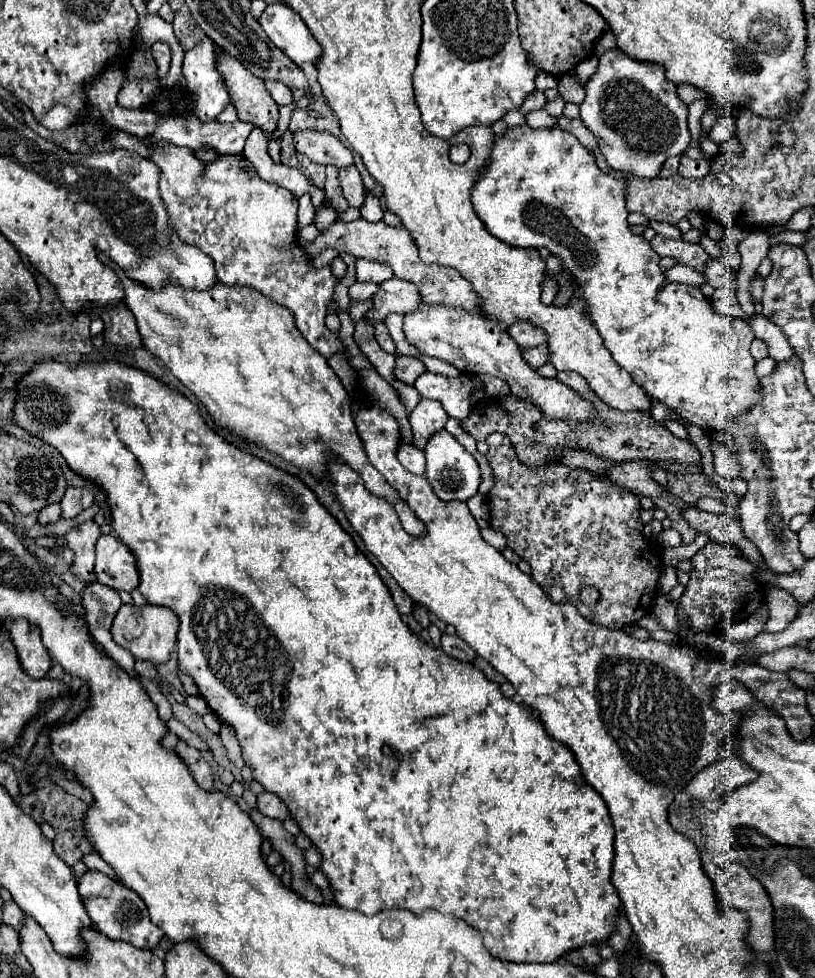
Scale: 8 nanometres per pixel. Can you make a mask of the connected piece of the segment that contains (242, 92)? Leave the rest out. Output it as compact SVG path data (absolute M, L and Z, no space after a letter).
M224 54L224 62L220 62L220 74L228 78L228 90L232 90L232 104L242 122L250 122L256 128L272 134L278 126L278 106L268 98L268 90L264 90L264 82L256 78L252 72L244 70L240 62L228 58Z

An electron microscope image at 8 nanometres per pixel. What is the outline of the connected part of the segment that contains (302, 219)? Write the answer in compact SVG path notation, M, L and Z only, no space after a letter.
M310 194L300 196L300 208L298 208L298 230L302 230L304 226L312 224L312 220L314 220L314 212L316 212L316 208L314 208L314 204L312 204L312 200L310 200Z

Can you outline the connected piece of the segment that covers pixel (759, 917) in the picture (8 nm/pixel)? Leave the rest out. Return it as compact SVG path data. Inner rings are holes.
M704 864L706 874L710 876L710 880L714 882L714 890L718 892L718 900L722 910L726 906L744 910L750 918L750 932L748 932L748 944L756 954L764 954L772 950L772 942L774 942L774 926L772 926L772 902L768 900L762 884L752 878L748 874L748 870L744 866L738 866L734 872L720 868L718 864Z

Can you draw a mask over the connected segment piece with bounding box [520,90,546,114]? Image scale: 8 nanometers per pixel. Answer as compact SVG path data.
M536 90L536 94L530 94L530 96L526 98L526 102L524 102L524 106L520 108L520 112L522 112L522 114L528 114L528 112L532 112L532 110L540 110L540 108L544 108L544 104L546 104L546 96L544 96L544 92Z

